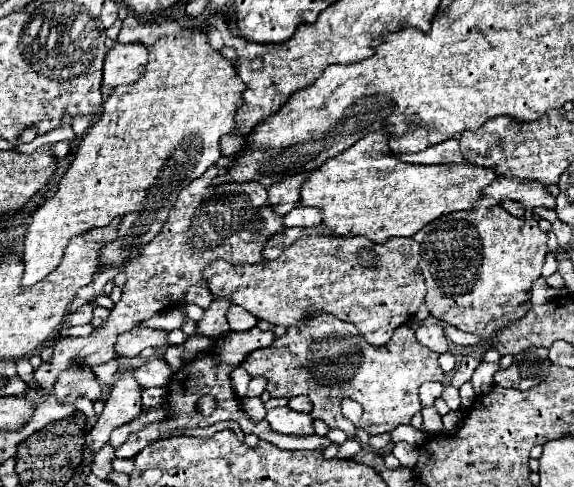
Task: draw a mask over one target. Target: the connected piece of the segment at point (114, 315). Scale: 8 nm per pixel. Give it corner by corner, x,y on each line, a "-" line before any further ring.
212,166
206,174
202,174
198,180
190,182
180,194
174,204
174,208
168,214
166,224
162,226
162,232
148,242
142,252
126,266
126,284
122,300
116,304
116,308
110,312
106,322
92,330
86,338
62,338
54,346
54,354
50,362
42,362
34,370
34,380
38,386
26,388
26,398
34,402
34,406
44,400
46,392
52,390
52,384
56,382
58,374
70,366
86,366
94,368
98,364
116,360
114,344
118,334
134,330
136,326
142,326
144,320
154,316
156,312
162,312
174,302
184,300
184,292
190,286
206,286
206,280
202,278
202,270
210,266
216,260
226,260
230,264
256,264
262,262
262,246
270,240
270,236
284,230
282,216
278,216
266,196
266,188
258,182
246,182
246,184
222,184
212,186
212,178
222,174
226,168

